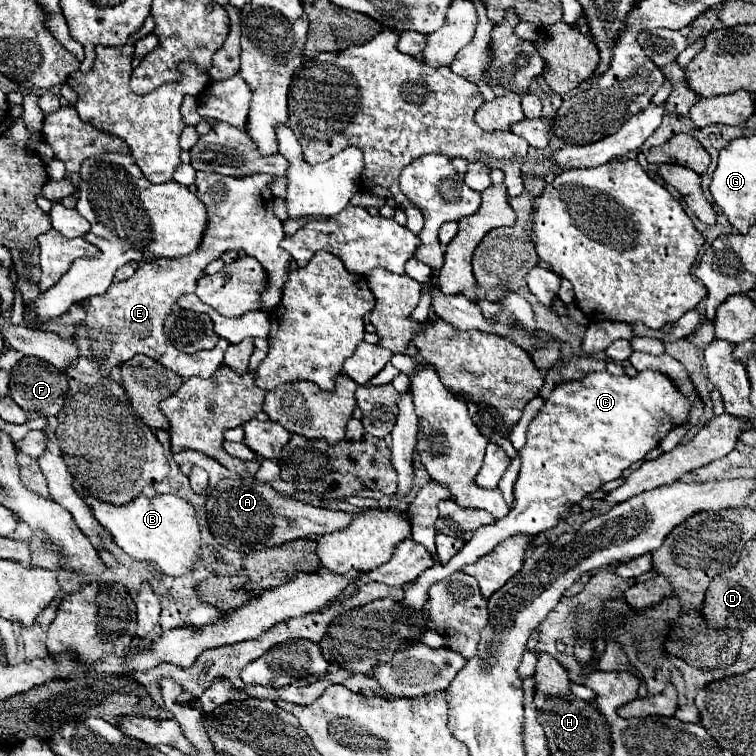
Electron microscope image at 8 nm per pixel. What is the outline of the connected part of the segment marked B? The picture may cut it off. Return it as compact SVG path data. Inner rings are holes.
M160 494L156 498L140 496L128 506L108 506L92 496L84 496L96 520L108 530L114 542L140 562L154 562L166 576L186 576L194 572L194 564L202 560L200 528L196 510L186 500L174 494Z

